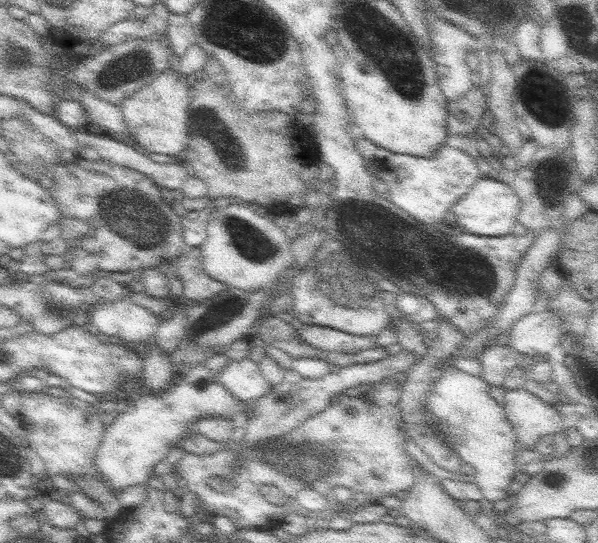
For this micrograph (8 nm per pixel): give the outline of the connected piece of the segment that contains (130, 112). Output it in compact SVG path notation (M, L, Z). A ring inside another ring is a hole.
M166 69L152 83L142 87L138 93L130 95L130 99L122 101L120 105L124 123L128 127L128 133L134 137L134 141L150 153L162 153L170 157L176 157L190 143L188 109L190 109L190 93L188 93L186 77L174 69Z

